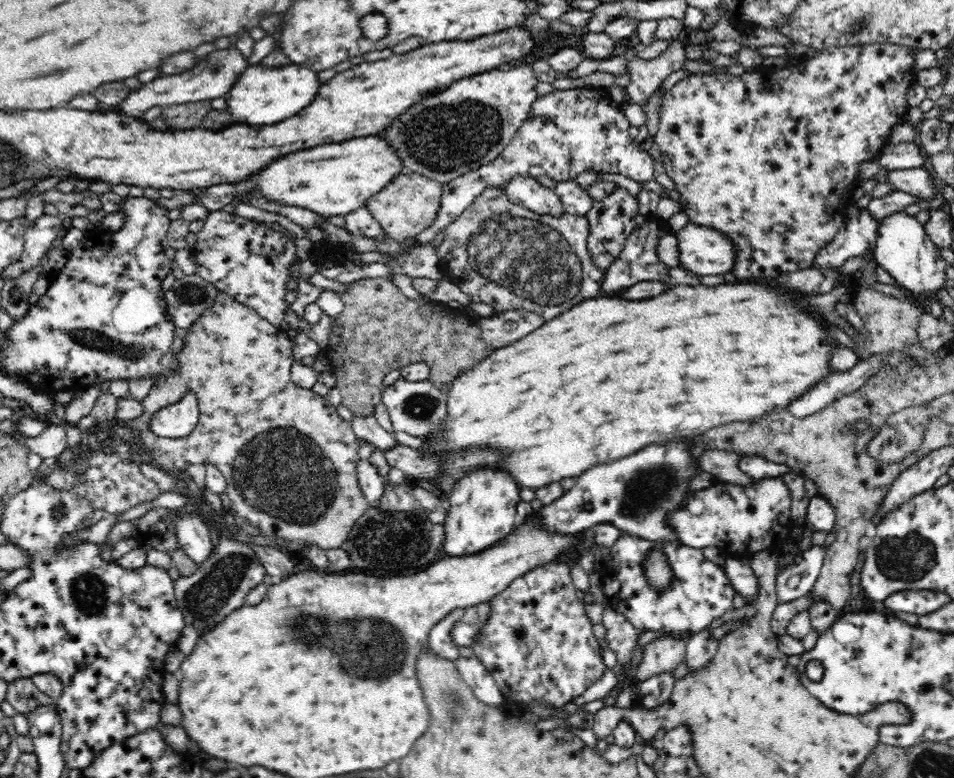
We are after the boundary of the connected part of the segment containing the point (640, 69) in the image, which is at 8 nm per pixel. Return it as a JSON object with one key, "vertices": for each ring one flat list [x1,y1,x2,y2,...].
{"vertices":[[679,39,669,42,666,50,654,60,641,60,633,53,626,55,630,83,625,86,625,93,634,104,644,106,648,99,658,91,662,80,668,78,672,72,682,69,687,60,686,44]]}

